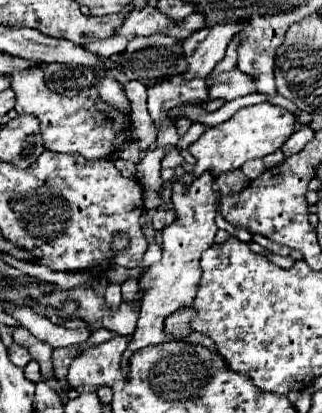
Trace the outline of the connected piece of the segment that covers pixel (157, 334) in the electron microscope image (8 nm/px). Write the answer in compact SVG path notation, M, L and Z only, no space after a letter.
M204 172L200 178L196 178L190 186L176 184L172 190L172 202L174 210L178 214L178 220L162 230L162 260L154 266L150 266L140 276L140 318L136 322L136 330L130 338L130 344L126 352L122 354L122 372L128 374L128 358L146 348L156 346L168 340L176 340L174 336L168 336L164 332L164 320L180 310L192 306L196 298L196 288L200 280L200 256L204 250L208 250L214 244L216 224L216 196L214 196L214 176Z

